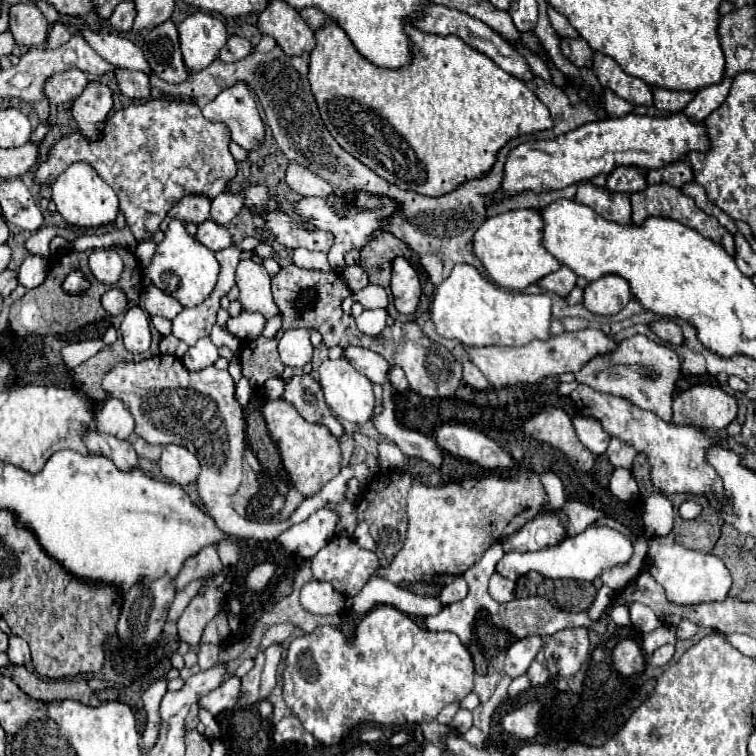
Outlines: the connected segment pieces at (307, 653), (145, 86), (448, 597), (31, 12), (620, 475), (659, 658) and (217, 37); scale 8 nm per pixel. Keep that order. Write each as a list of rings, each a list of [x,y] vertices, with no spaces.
[[[378,605],[374,607],[370,613],[366,613],[364,617],[364,627],[368,627],[368,639],[366,635],[358,635],[356,641],[350,645],[348,639],[342,635],[340,629],[336,627],[316,627],[312,633],[296,637],[290,647],[288,647],[288,657],[286,657],[286,667],[284,667],[284,701],[286,705],[292,709],[292,713],[296,713],[296,717],[302,721],[304,729],[314,735],[314,739],[318,739],[324,745],[338,745],[342,739],[346,739],[350,735],[350,731],[362,723],[380,723],[380,725],[422,725],[422,723],[430,723],[436,719],[436,715],[450,705],[452,701],[462,701],[474,687],[474,663],[472,657],[468,653],[468,649],[462,645],[462,641],[454,635],[454,633],[434,633],[428,629],[420,629],[408,615],[400,613],[394,607],[388,605]]]
[[[116,69],[116,79],[118,79],[118,85],[120,85],[120,91],[126,97],[140,99],[140,101],[150,99],[150,81],[148,81],[146,73]]]
[[[456,577],[452,583],[448,583],[442,593],[440,593],[440,601],[442,605],[448,605],[448,603],[456,603],[460,599],[464,599],[468,595],[468,583],[462,579],[462,577]]]
[[[34,1],[18,3],[10,9],[10,33],[18,45],[38,47],[44,45],[50,33],[50,25],[40,15],[40,9]]]
[[[616,469],[612,473],[612,479],[610,479],[610,491],[622,499],[622,501],[628,501],[632,497],[638,497],[640,491],[638,491],[638,485],[632,477],[632,471],[628,469]]]
[[[662,645],[662,647],[658,647],[658,649],[654,651],[654,655],[650,657],[650,665],[662,667],[662,665],[666,665],[666,663],[672,659],[672,655],[674,655],[674,645]]]
[[[194,13],[186,17],[180,27],[180,49],[190,71],[206,69],[228,41],[228,31],[218,17],[208,13]]]

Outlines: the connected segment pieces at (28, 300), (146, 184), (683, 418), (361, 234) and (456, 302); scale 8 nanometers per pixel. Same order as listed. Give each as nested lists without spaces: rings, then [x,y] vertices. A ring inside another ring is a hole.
[[[92,249],[88,251],[68,251],[66,255],[62,255],[60,259],[52,261],[50,265],[50,271],[48,271],[48,277],[46,281],[36,287],[36,289],[30,289],[22,299],[18,299],[16,303],[12,303],[10,307],[10,327],[26,337],[26,335],[56,335],[60,331],[74,331],[80,327],[82,321],[98,321],[98,319],[104,319],[104,317],[110,317],[108,313],[104,313],[102,305],[100,305],[100,297],[111,289],[112,285],[102,285],[98,283],[92,275],[90,269],[88,269],[88,256],[92,253]],[[72,269],[82,269],[88,279],[92,281],[92,287],[86,291],[86,295],[82,297],[70,297],[62,291],[62,281],[66,277],[66,273],[70,273]]]
[[[150,99],[114,113],[106,121],[102,139],[96,143],[88,143],[78,133],[60,139],[50,151],[50,159],[38,167],[36,181],[48,185],[70,163],[90,163],[118,195],[120,209],[136,241],[146,241],[158,231],[170,207],[180,197],[204,193],[214,199],[226,189],[226,183],[236,175],[236,161],[228,151],[228,141],[228,129],[222,123],[204,119],[198,105]]]
[[[696,385],[674,399],[672,423],[722,431],[734,421],[736,413],[738,405],[732,395],[724,393],[720,387]]]
[[[356,193],[354,199],[338,197],[338,195],[330,195],[330,197],[324,197],[324,199],[304,197],[296,205],[296,213],[306,217],[314,227],[334,233],[336,241],[334,241],[332,251],[328,253],[328,261],[330,261],[330,267],[334,271],[340,271],[340,255],[342,255],[342,251],[362,249],[362,245],[370,239],[370,235],[374,231],[384,229],[384,221],[392,215],[394,207],[396,207],[396,203],[386,199],[386,197],[372,197],[372,195],[366,195],[366,193]]]
[[[460,263],[452,269],[450,277],[444,279],[432,293],[428,313],[438,335],[446,339],[456,339],[466,347],[524,347],[534,339],[550,337],[550,307],[552,301],[546,293],[528,295],[520,291],[502,289],[490,279],[486,279],[476,267]]]

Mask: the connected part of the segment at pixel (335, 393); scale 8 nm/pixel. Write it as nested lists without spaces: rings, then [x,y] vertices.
[[[344,357],[320,365],[324,399],[336,417],[356,425],[366,423],[374,413],[374,393],[368,377],[360,375]]]

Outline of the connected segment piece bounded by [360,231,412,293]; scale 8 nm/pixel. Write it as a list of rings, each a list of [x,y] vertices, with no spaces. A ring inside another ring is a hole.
[[[380,231],[364,251],[360,251],[360,267],[366,271],[370,283],[384,287],[390,293],[390,275],[392,275],[392,261],[396,257],[410,259],[412,251],[400,239],[396,239],[388,231]],[[382,267],[382,273],[378,273]]]

